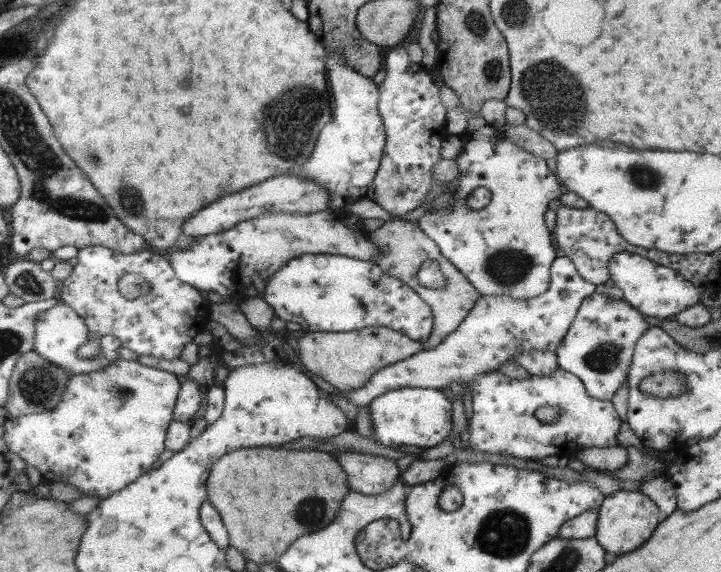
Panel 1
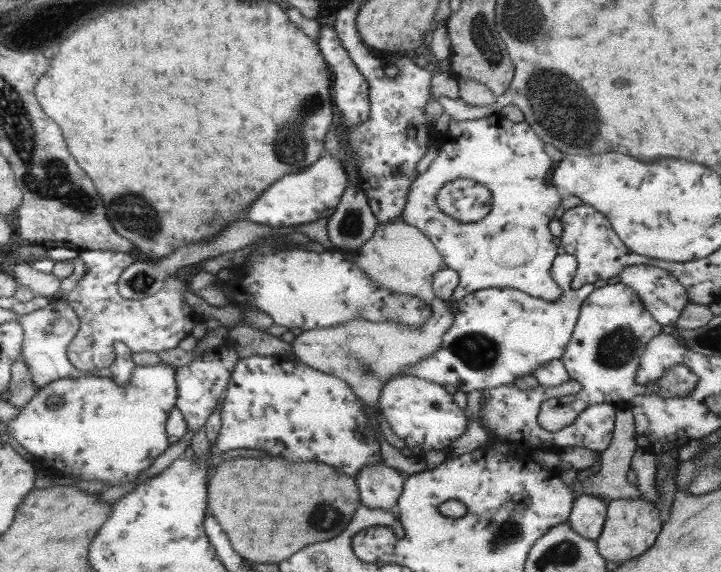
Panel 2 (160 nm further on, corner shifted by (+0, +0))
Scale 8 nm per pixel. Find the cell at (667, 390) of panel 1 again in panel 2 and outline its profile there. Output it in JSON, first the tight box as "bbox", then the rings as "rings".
{"bbox":[537,283,698,432],"rings":[[[618,283],[596,288],[583,301],[570,342],[559,359],[570,378],[580,383],[581,389],[576,394],[542,402],[537,416],[539,425],[552,432],[566,428],[593,404],[624,407],[636,396],[676,398],[690,395],[697,385],[698,376],[684,364],[674,365],[664,372],[662,378],[650,384],[638,384],[635,381],[646,345],[661,331],[661,324],[654,320],[640,298],[636,298],[636,292],[630,286]]]}

